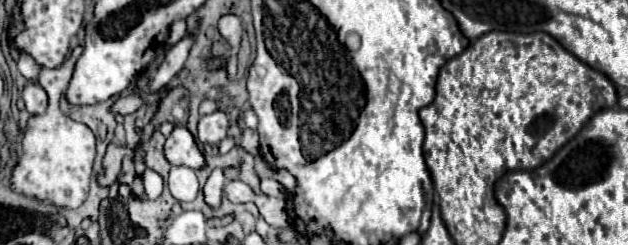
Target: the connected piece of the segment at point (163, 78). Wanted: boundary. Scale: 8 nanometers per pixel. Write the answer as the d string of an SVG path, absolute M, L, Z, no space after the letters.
M196 25L192 31L188 31L176 45L172 45L172 47L166 51L164 61L162 61L162 65L158 67L158 71L156 71L156 75L154 75L152 83L150 83L150 89L152 89L152 91L158 91L158 89L162 89L164 85L168 85L168 83L176 77L176 73L184 67L184 61L186 61L186 57L188 57L188 53L190 53L190 47L192 47L192 43L194 43L196 33L198 33L198 25Z

